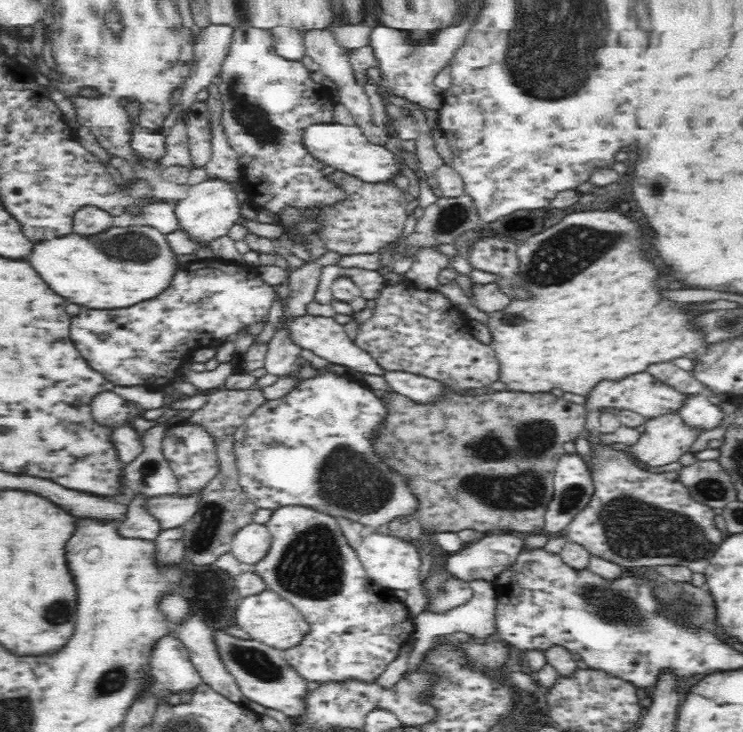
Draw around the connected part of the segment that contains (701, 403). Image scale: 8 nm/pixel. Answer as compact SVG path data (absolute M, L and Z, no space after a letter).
M695 394L684 395L677 410L684 421L698 425L698 427L704 427L704 430L715 428L724 418L719 407L710 403L705 394L699 396Z

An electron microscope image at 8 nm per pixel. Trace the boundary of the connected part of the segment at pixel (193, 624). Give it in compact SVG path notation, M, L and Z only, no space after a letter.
M192 616L184 624L176 628L180 639L190 653L190 660L201 676L201 682L210 685L214 690L220 690L220 694L228 694L228 697L236 702L246 702L239 691L235 678L227 671L222 657L216 645L215 630L204 624L202 619Z

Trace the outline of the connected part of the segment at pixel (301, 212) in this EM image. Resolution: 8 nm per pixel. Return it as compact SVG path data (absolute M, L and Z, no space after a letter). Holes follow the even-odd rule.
M235 26L226 58L218 72L220 118L219 126L226 144L237 157L239 166L239 187L246 191L247 206L256 213L264 212L268 224L280 228L276 242L290 242L292 246L304 248L310 253L312 243L319 243L320 236L327 229L327 214L331 213L348 198L348 192L331 177L324 174L324 162L314 157L304 145L304 130L314 124L334 123L336 95L326 81L314 82L299 60L283 57L272 44L270 30ZM286 210L294 210L298 216L290 222L284 218Z

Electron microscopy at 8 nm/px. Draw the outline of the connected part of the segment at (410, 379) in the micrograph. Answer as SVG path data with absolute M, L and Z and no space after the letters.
M382 371L382 380L392 392L416 401L431 401L444 388L440 381L402 371Z

